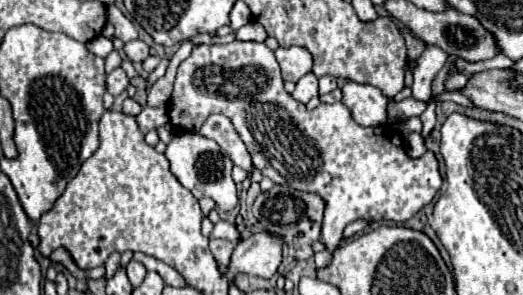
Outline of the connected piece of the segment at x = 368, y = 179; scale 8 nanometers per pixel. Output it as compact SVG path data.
M234 40L232 44L202 44L196 46L192 54L180 64L174 82L174 92L168 102L168 114L174 130L198 132L204 118L212 112L220 112L232 120L238 136L242 138L252 156L254 168L258 168L274 184L288 184L302 192L318 192L324 198L326 216L320 242L326 244L326 252L314 254L316 266L328 264L332 252L342 240L342 230L350 222L358 218L370 218L372 222L384 220L402 224L410 220L416 212L420 212L426 204L430 204L430 200L442 186L436 154L426 150L422 156L410 158L404 148L404 138L398 130L390 126L364 128L356 124L352 112L342 102L320 104L318 108L308 112L304 104L296 102L284 90L276 56L264 42Z

